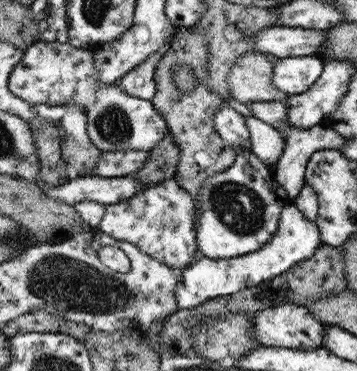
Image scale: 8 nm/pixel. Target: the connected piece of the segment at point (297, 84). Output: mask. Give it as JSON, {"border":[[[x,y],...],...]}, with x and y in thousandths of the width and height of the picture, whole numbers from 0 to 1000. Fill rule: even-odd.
{"border":[[[885,148],[779,156],[765,186],[765,226],[810,259],[840,256],[894,210],[905,167]]]}

